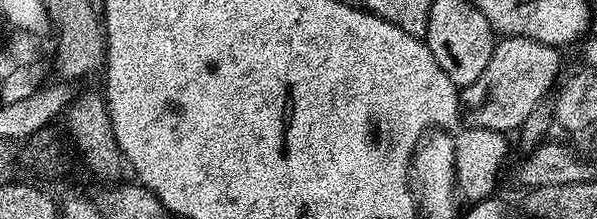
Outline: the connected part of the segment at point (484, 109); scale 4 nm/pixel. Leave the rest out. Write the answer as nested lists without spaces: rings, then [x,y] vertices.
[[[526,36],[499,39],[494,45],[488,66],[484,66],[484,74],[461,89],[461,103],[465,107],[467,104],[471,114],[478,119],[475,120],[477,127],[491,128],[493,132],[517,133],[524,118],[528,118],[528,114],[532,114],[532,110],[536,110],[536,106],[543,103],[559,83],[563,75],[562,54],[551,44],[541,44],[539,40],[530,40]]]

